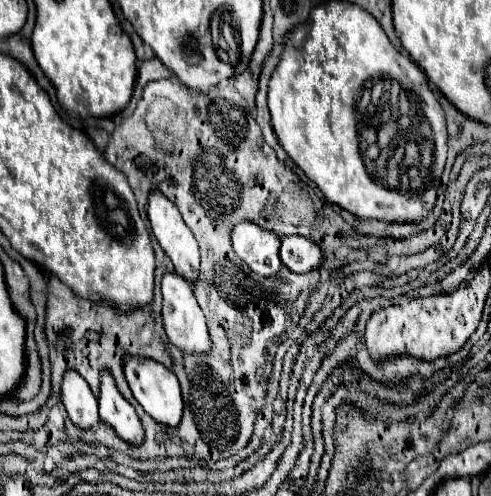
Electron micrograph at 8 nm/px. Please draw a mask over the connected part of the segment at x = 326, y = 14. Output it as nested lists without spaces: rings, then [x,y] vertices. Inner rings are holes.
[[[336,3],[328,5],[322,13],[312,15],[304,25],[298,25],[292,35],[288,37],[288,43],[282,51],[280,63],[270,79],[270,91],[268,91],[268,107],[272,113],[272,127],[276,129],[278,141],[282,149],[288,153],[288,157],[306,173],[310,181],[318,185],[318,189],[324,193],[324,197],[330,203],[340,205],[342,209],[366,217],[366,219],[376,219],[376,221],[388,221],[388,223],[420,223],[424,221],[432,207],[436,205],[438,197],[438,187],[440,187],[440,177],[444,171],[446,163],[446,121],[444,121],[444,111],[436,99],[436,95],[428,87],[428,79],[422,73],[422,69],[410,61],[410,57],[402,55],[386,37],[384,29],[380,29],[378,21],[374,17],[368,17],[364,9],[352,3]]]

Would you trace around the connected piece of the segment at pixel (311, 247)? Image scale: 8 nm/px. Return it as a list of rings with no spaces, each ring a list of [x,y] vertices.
[[[292,235],[292,237],[282,239],[280,259],[294,273],[308,273],[308,271],[320,269],[324,261],[324,251],[320,243],[308,237]]]

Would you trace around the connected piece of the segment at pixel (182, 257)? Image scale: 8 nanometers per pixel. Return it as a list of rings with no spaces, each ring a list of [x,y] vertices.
[[[150,193],[148,217],[158,243],[174,263],[174,271],[188,283],[198,281],[198,245],[180,211],[162,193]]]

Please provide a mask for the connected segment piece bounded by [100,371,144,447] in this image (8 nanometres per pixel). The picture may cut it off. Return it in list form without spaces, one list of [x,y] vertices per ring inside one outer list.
[[[102,373],[100,383],[100,419],[108,421],[116,435],[132,447],[140,447],[144,443],[144,427],[134,411],[134,407],[122,397],[116,389],[112,375]]]

